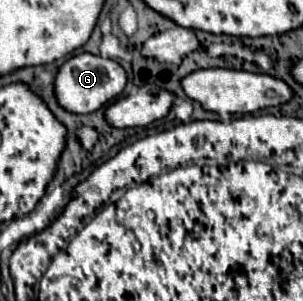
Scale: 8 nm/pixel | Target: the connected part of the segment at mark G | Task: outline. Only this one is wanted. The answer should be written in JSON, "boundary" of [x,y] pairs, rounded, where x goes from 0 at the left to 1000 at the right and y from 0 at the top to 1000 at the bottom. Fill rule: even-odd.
{"boundary":[[[267,176],[221,196],[182,249],[182,322],[188,342],[234,375],[307,375],[347,342],[373,336],[413,289],[419,243],[373,196],[340,196],[307,176]]]}

